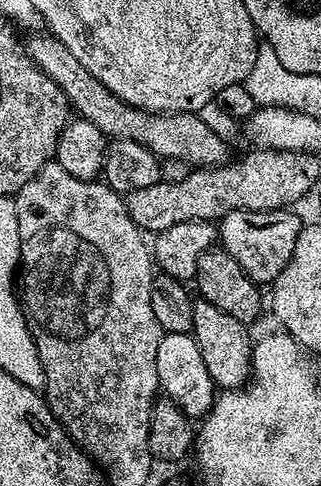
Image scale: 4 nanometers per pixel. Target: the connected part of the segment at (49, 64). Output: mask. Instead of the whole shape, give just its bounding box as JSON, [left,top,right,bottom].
[26,33,229,168]

